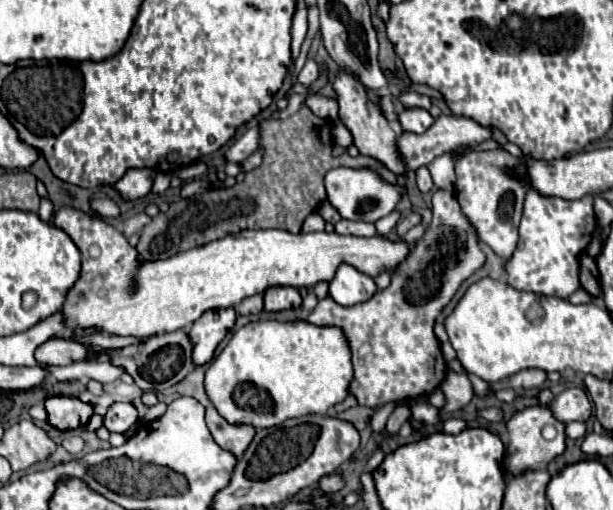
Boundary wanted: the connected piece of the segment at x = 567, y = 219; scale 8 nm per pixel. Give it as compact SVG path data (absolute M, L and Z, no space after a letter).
M530 189L520 219L520 241L512 259L506 263L508 283L518 291L568 299L568 295L580 287L578 255L588 247L594 229L596 215L590 195L566 201L558 197L542 197Z

